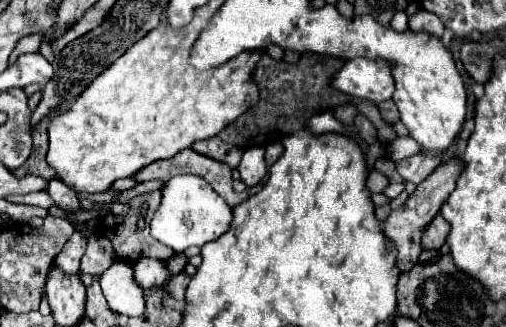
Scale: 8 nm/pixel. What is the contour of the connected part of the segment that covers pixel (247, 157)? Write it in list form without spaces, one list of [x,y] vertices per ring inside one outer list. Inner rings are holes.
[[[248,147],[242,155],[242,161],[238,165],[238,171],[240,171],[240,177],[242,181],[248,185],[248,187],[254,187],[268,171],[266,167],[266,161],[264,161],[264,153],[266,149],[264,147]]]

